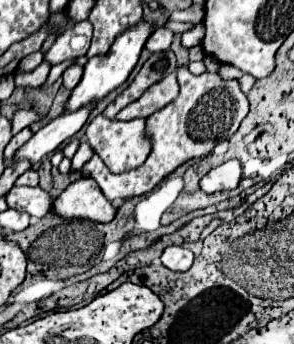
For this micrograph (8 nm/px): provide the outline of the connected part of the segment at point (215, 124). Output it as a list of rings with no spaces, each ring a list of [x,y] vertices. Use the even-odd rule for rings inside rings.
[[[187,66],[177,68],[177,80],[181,86],[179,96],[163,110],[147,118],[147,138],[151,140],[151,152],[145,164],[115,176],[105,168],[103,160],[93,154],[91,160],[83,166],[83,170],[99,184],[109,202],[115,204],[115,200],[127,200],[133,196],[147,194],[183,162],[207,156],[215,148],[213,144],[217,144],[219,140],[227,140],[237,132],[241,120],[249,112],[249,100],[237,80],[225,80],[219,74],[207,72],[195,76],[189,72]]]

